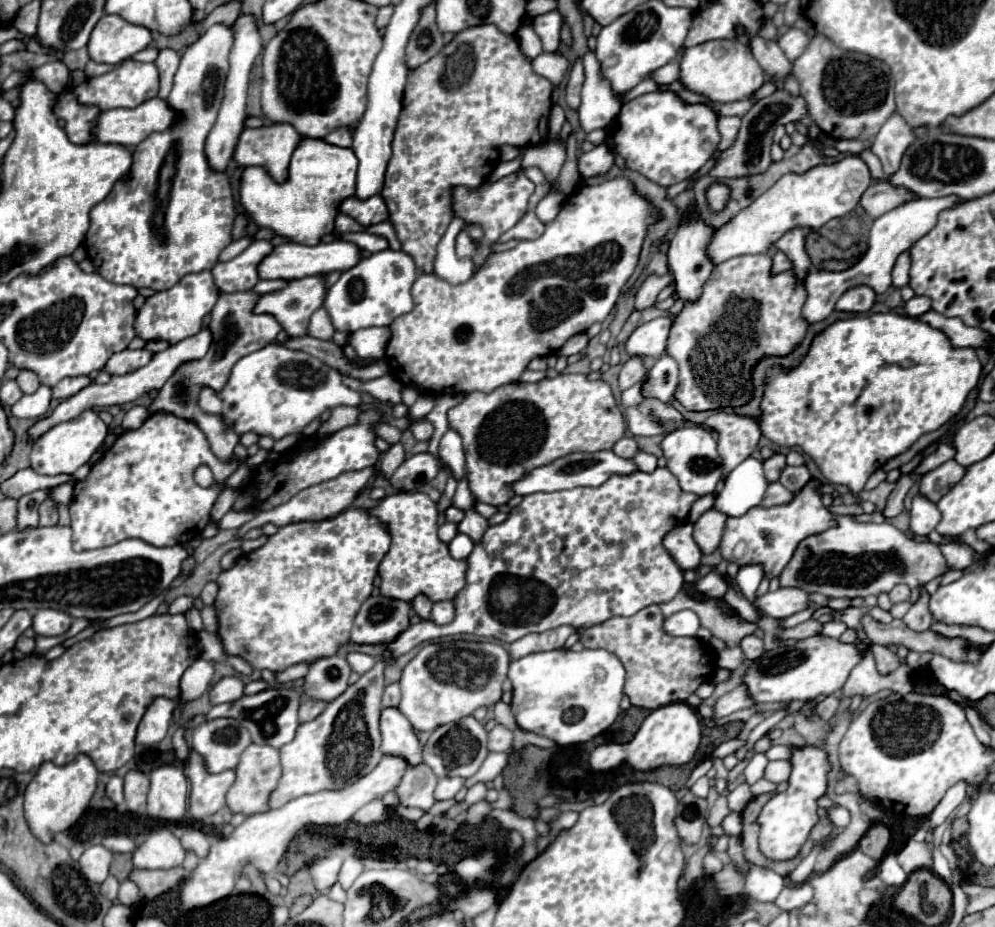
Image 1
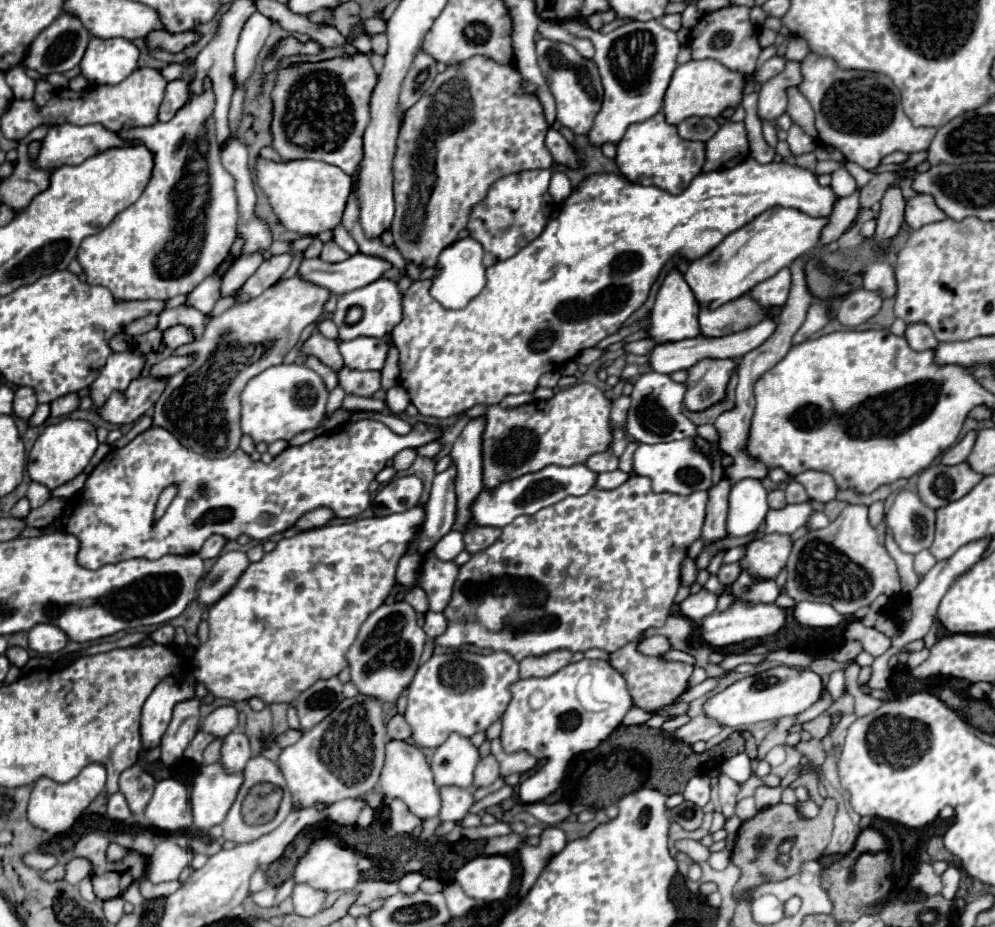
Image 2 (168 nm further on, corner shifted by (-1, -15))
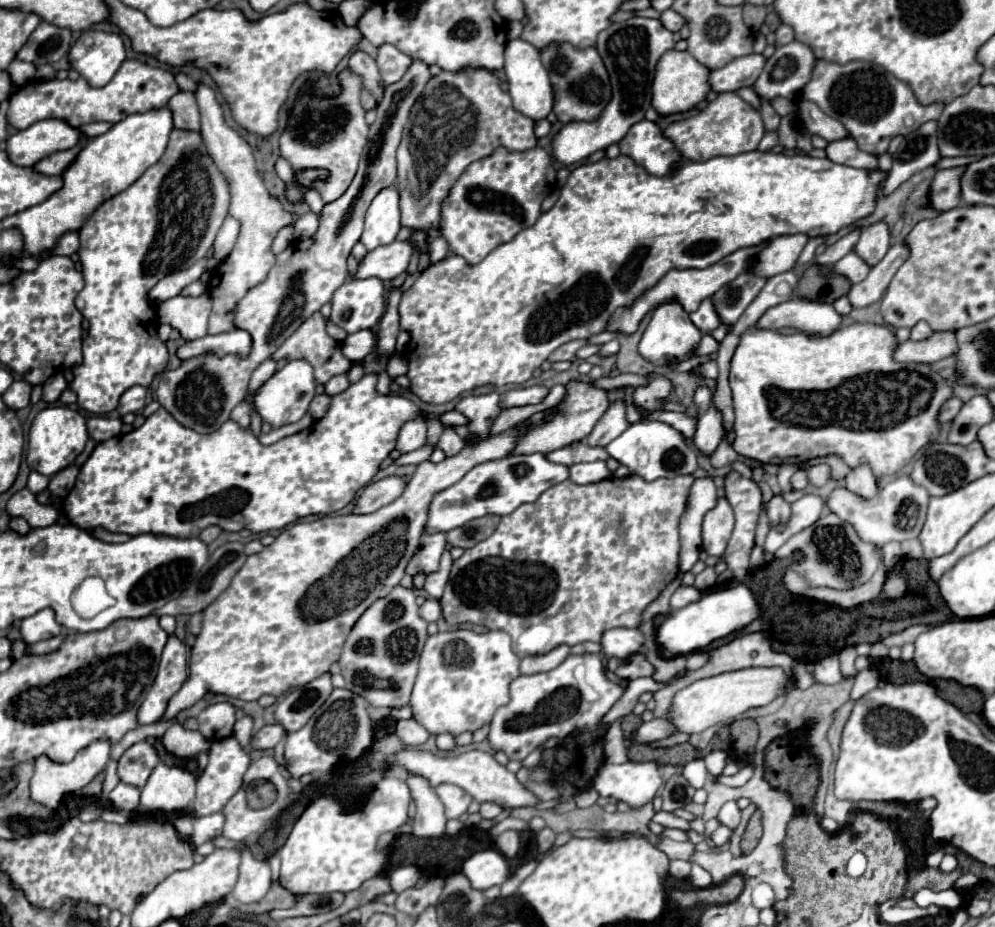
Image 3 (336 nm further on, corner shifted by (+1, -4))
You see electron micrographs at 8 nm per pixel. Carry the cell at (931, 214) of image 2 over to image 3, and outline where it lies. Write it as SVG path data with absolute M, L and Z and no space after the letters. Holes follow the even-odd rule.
M954 167L954 169L940 169L932 181L932 207L938 211L948 211L958 205L962 205L960 197L960 179L964 175L966 167Z

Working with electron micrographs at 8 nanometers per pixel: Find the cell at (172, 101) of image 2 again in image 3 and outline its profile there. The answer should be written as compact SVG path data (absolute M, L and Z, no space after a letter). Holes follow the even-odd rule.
M180 91L176 97L172 97L172 101L168 101L168 105L172 105L176 117L176 129L200 131L200 113L192 93Z

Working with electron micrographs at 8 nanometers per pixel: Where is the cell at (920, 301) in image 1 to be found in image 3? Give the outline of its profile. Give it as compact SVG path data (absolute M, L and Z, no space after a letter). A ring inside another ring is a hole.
M920 321L916 327L912 327L910 339L912 339L912 341L922 341L922 339L928 339L932 333L934 333L934 331L930 329L930 325L928 325L926 321Z

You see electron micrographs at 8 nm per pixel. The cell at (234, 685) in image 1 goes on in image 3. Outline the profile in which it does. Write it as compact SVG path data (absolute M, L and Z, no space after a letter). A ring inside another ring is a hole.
M214 703L210 707L206 707L200 715L200 733L210 739L224 739L228 735L232 735L236 717L234 717L234 707L230 703Z

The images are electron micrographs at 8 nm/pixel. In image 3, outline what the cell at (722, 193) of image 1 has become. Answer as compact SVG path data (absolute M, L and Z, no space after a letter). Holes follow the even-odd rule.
M750 151L750 153L732 155L732 157L712 157L708 161L682 159L682 161L674 163L672 171L676 171L676 173L664 175L664 177L648 175L646 169L636 165L626 155L618 155L616 159L602 159L598 163L590 163L590 165L578 165L570 173L566 185L562 187L556 205L550 211L542 213L538 217L536 225L522 229L512 241L502 243L496 249L492 249L476 265L470 265L464 257L450 255L450 257L438 261L436 265L432 265L430 269L422 271L420 277L414 281L414 285L402 295L402 301L400 301L400 329L408 331L412 337L410 343L406 345L406 351L404 351L404 355L410 363L408 379L410 379L412 393L416 393L426 403L448 403L448 401L456 399L458 395L462 395L464 391L472 391L478 385L502 387L508 383L524 383L532 377L534 367L540 367L548 359L548 355L554 349L558 349L560 345L574 341L574 339L588 339L590 335L602 333L604 325L608 323L608 317L612 317L612 313L618 307L630 305L640 293L644 293L644 289L650 289L652 285L656 285L656 281L660 277L664 277L670 269L704 269L704 267L710 267L710 265L718 263L720 259L732 255L738 249L756 247L756 245L762 245L762 243L766 243L774 237L780 237L780 235L802 233L810 239L834 235L840 229L856 225L858 221L862 221L864 217L874 213L876 199L880 195L882 183L886 181L886 173L882 169L856 169L856 167L832 163L830 159L816 159L810 155L788 157L784 153L772 153L772 151L768 151L768 153Z

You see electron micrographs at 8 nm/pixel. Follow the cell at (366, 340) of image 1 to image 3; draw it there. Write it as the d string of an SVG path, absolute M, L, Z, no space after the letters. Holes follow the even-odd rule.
M364 329L364 331L358 331L358 333L352 333L344 339L342 343L342 351L344 351L344 357L352 363L356 361L362 361L368 353L374 351L374 345L376 345L376 339L374 339L374 333L370 329Z

